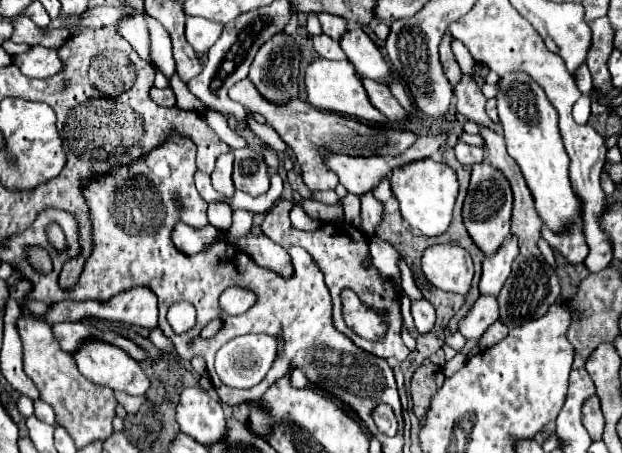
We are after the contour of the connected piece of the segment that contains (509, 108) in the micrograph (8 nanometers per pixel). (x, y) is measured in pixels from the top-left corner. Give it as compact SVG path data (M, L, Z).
M508 72L498 80L496 102L508 154L518 162L544 224L552 230L564 230L566 226L578 222L580 200L574 194L568 178L570 158L566 158L566 150L558 134L558 114L548 102L542 86L536 84L526 72Z

